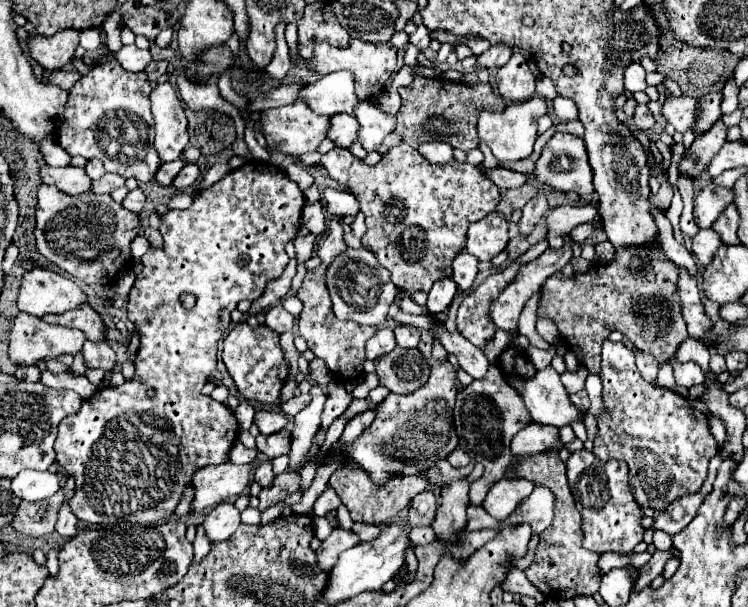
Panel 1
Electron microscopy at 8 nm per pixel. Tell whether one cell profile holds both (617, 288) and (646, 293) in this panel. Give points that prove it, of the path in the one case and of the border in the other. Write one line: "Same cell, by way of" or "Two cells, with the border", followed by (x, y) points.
Same cell, by way of (632, 285)

